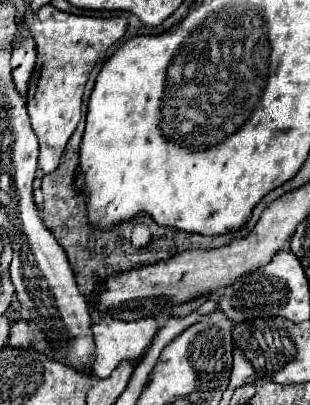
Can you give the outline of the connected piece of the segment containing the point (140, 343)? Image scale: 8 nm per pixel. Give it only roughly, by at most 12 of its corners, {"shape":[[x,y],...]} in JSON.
{"shape":[[155,318],[93,324],[93,374],[109,378],[157,336]]}

